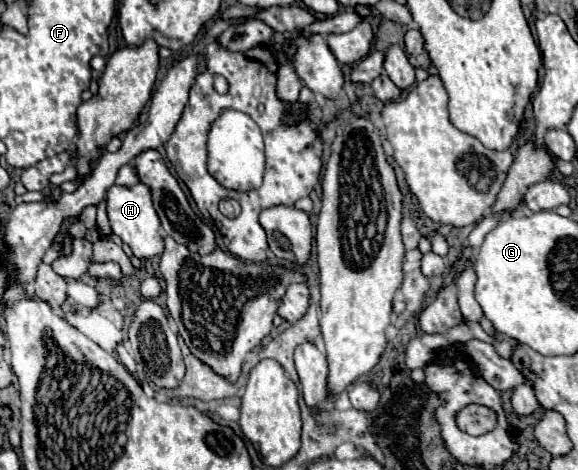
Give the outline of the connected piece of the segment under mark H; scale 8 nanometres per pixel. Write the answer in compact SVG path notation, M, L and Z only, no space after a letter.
M142 183L122 187L122 185L112 185L106 193L106 211L110 219L112 231L132 249L132 253L140 259L150 259L156 255L162 255L164 251L164 241L160 237L160 219L152 207L152 197L150 189Z

